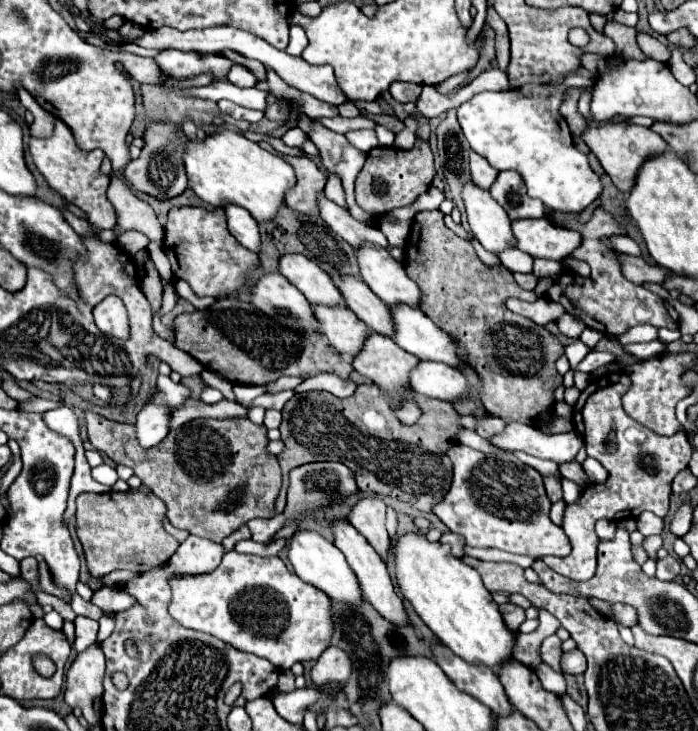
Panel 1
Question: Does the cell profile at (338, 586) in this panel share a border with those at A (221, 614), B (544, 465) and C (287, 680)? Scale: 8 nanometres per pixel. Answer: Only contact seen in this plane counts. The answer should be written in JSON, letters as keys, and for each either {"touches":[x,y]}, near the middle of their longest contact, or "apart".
{"A":{"touches":[312,584]},"B":"apart","C":"apart"}

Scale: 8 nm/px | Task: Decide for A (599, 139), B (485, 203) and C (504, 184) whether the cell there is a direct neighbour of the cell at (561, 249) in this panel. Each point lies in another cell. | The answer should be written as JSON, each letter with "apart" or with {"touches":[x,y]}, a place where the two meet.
{"A":"apart","B":{"touches":[512,233]},"C":{"touches":[528,218]}}

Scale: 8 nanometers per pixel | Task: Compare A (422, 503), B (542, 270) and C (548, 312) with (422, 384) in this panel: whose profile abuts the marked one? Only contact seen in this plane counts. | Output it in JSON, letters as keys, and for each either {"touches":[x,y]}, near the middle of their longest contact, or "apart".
{"A":{"touches":[428,396]},"B":"apart","C":"apart"}

